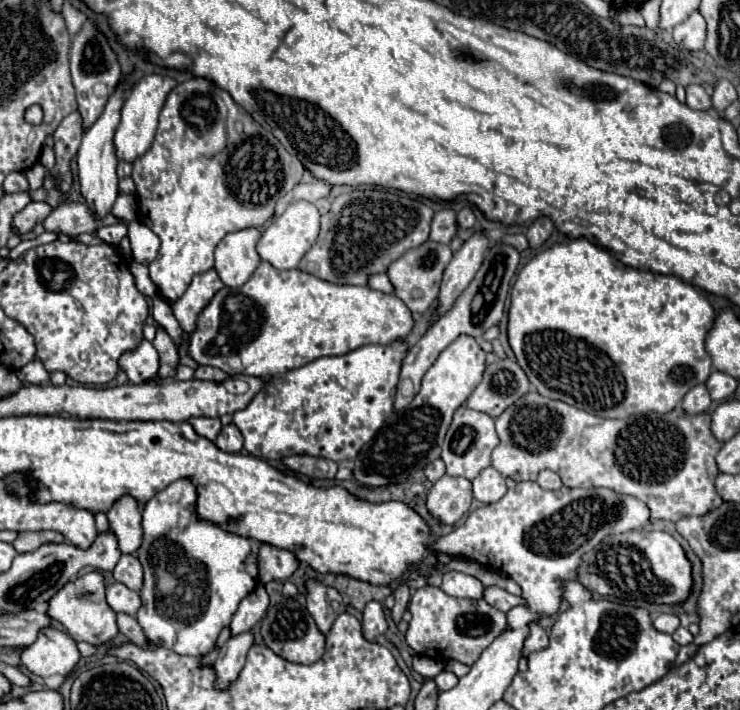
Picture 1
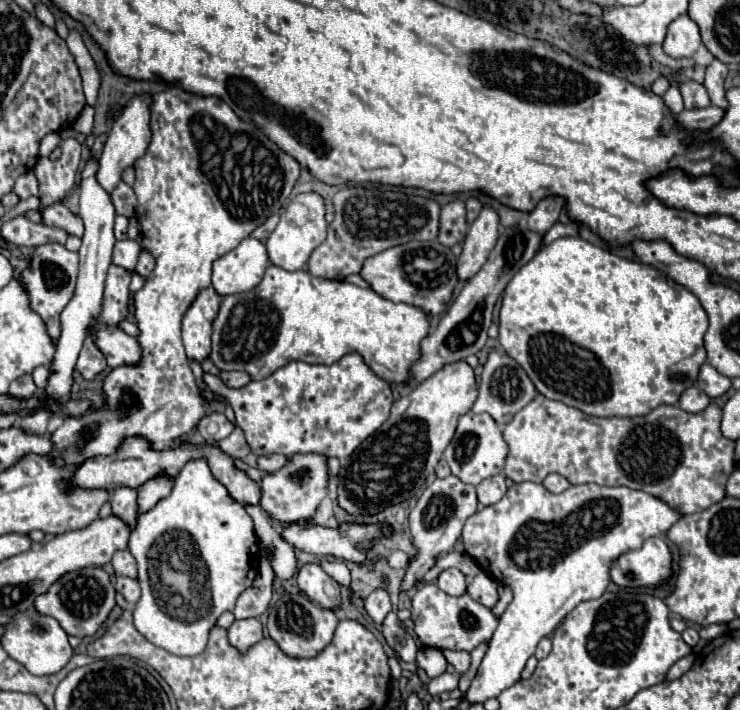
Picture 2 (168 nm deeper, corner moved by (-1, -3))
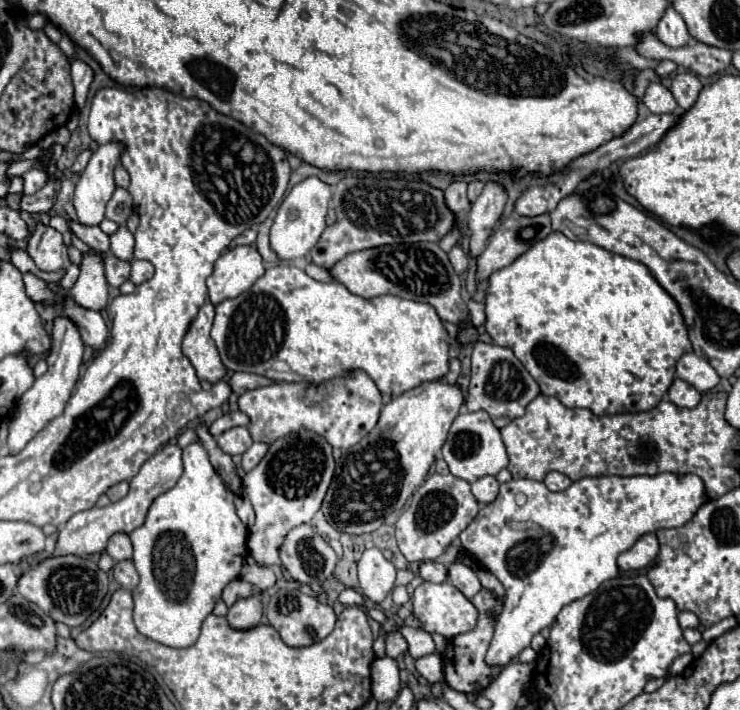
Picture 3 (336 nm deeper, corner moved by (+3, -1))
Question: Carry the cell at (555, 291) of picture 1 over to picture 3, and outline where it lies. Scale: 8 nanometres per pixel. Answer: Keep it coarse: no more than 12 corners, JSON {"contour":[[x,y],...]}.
{"contour":[[550,233],[486,289],[544,395],[654,409],[692,351],[648,267]]}

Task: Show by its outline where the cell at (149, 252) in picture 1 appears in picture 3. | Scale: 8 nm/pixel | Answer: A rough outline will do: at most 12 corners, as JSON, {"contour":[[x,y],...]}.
{"contour":[[132,261],[130,281],[140,285],[148,281],[154,267],[148,261]]}

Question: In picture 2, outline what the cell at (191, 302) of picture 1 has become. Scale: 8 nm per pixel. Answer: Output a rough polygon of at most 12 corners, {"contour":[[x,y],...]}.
{"contour":[[214,287],[198,293],[182,319],[186,355],[210,351],[212,321],[222,297]]}

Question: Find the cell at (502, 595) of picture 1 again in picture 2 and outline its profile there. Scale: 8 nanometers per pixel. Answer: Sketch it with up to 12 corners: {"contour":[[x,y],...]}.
{"contour":[[480,573],[468,581],[468,595],[484,607],[498,603],[496,581]]}

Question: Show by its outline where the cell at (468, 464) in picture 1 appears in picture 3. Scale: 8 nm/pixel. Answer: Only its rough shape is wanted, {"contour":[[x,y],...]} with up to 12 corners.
{"contour":[[486,411],[458,415],[442,447],[468,483],[508,465]]}

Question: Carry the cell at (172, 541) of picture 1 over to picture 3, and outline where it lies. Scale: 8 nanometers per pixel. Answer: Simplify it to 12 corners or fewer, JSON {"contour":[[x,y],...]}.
{"contour":[[200,443],[130,533],[134,623],[190,647],[248,555]]}

